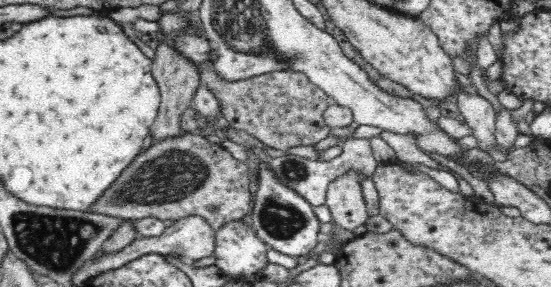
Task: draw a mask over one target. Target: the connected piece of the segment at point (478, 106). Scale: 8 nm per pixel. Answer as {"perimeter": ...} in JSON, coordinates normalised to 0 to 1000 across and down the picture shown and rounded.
{"perimeter":[[[831,324],[829,376],[853,446],[857,470],[869,488],[869,519],[891,544],[891,561],[915,564],[926,557],[926,544],[882,516],[886,502],[897,502],[897,449],[900,446],[902,390],[893,373],[889,348],[871,334],[869,324]]]}

